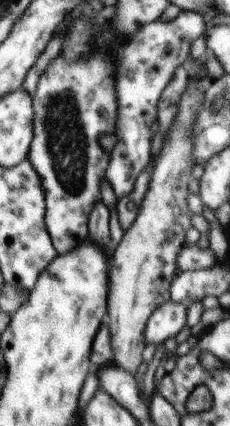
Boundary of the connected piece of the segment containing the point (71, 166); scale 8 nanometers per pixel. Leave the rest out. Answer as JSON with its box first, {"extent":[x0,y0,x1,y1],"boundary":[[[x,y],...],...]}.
{"extent":[29,43,118,254],"boundary":[[[100,43],[94,55],[86,55],[80,61],[72,61],[72,56],[60,53],[40,77],[34,93],[34,139],[29,155],[35,171],[44,175],[43,191],[48,191],[48,232],[58,254],[71,253],[80,242],[90,238],[90,216],[96,203],[102,199],[100,185],[110,165],[106,139],[114,135],[118,117],[112,83],[112,59],[106,55],[104,43]]]}

